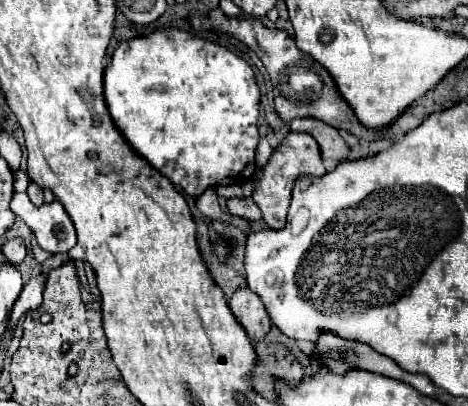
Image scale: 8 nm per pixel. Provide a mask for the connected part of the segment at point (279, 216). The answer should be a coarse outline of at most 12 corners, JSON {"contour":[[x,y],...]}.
{"contour":[[291,131],[259,171],[253,201],[285,227],[299,175],[323,177],[317,141]]}

